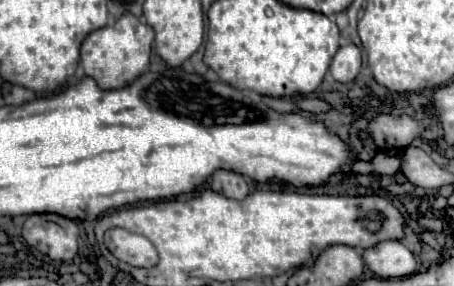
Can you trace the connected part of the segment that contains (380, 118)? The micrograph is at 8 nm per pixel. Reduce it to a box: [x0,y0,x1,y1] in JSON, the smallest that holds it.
[369,115,423,149]

